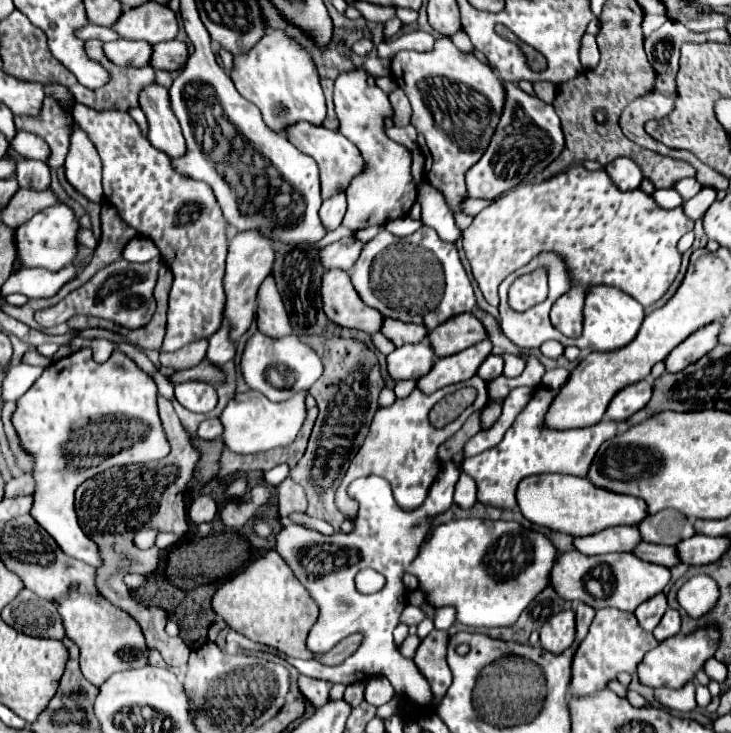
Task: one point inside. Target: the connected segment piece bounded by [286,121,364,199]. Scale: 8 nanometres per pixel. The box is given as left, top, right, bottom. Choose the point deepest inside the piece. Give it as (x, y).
(338, 160)

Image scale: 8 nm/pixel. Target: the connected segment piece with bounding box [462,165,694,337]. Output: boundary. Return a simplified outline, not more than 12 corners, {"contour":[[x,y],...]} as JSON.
{"contour":[[606,171],[518,185],[462,231],[490,305],[542,251],[570,291],[552,325],[582,333],[584,293],[650,307],[694,221]]}

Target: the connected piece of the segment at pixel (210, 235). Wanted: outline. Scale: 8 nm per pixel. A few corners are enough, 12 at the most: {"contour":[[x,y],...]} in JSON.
{"contour":[[76,103],[106,203],[174,275],[160,353],[222,321],[226,221],[126,111]]}

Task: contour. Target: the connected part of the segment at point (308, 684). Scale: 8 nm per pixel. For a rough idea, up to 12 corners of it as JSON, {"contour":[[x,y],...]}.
{"contour":[[300,675],[298,689],[320,707],[328,701],[332,683]]}

